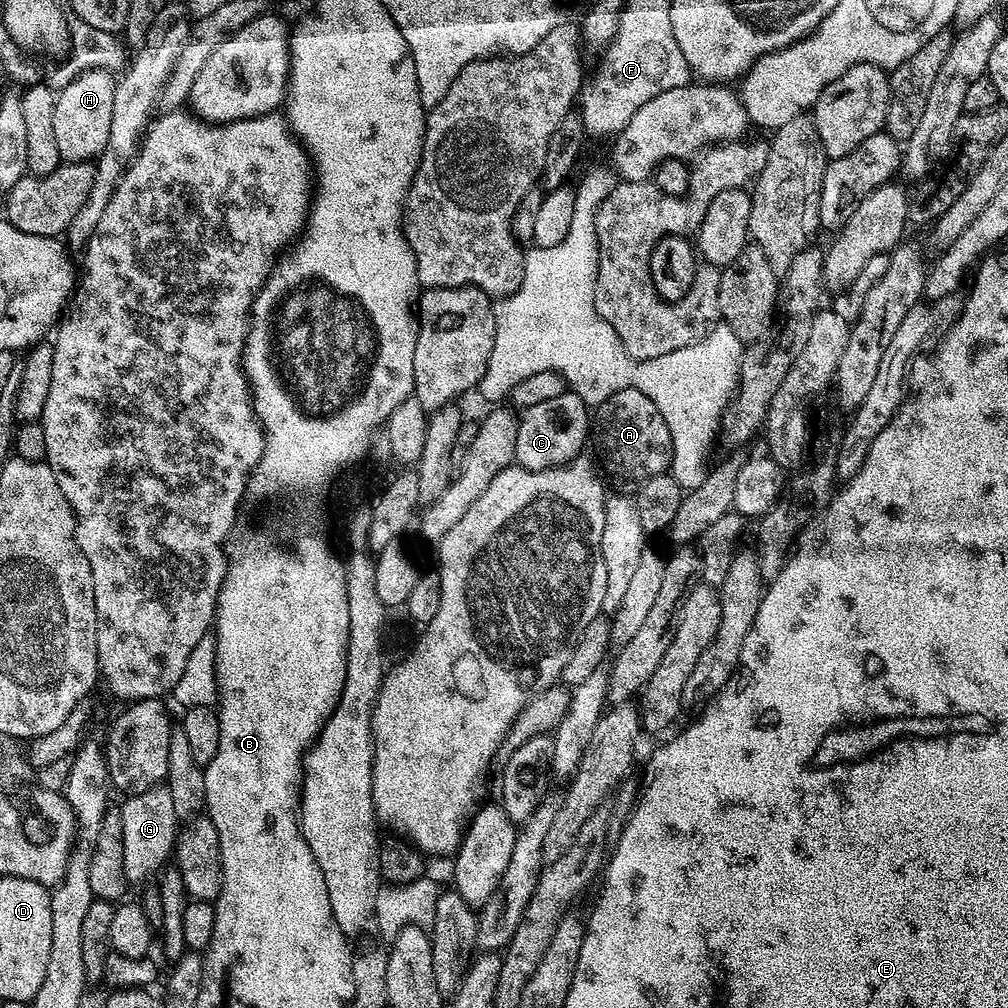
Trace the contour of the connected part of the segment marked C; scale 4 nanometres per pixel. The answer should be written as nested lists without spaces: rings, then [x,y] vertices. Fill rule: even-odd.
[[[567,390],[560,397],[523,409],[519,417],[515,463],[526,470],[546,470],[571,464],[590,440],[590,408],[576,393]]]

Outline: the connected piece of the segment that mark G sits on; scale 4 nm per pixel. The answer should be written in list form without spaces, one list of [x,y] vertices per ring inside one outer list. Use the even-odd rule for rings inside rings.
[[[166,786],[148,788],[137,796],[129,796],[118,808],[122,818],[122,858],[126,866],[129,885],[143,885],[157,875],[169,863],[176,847],[178,818],[174,814],[174,798]]]

